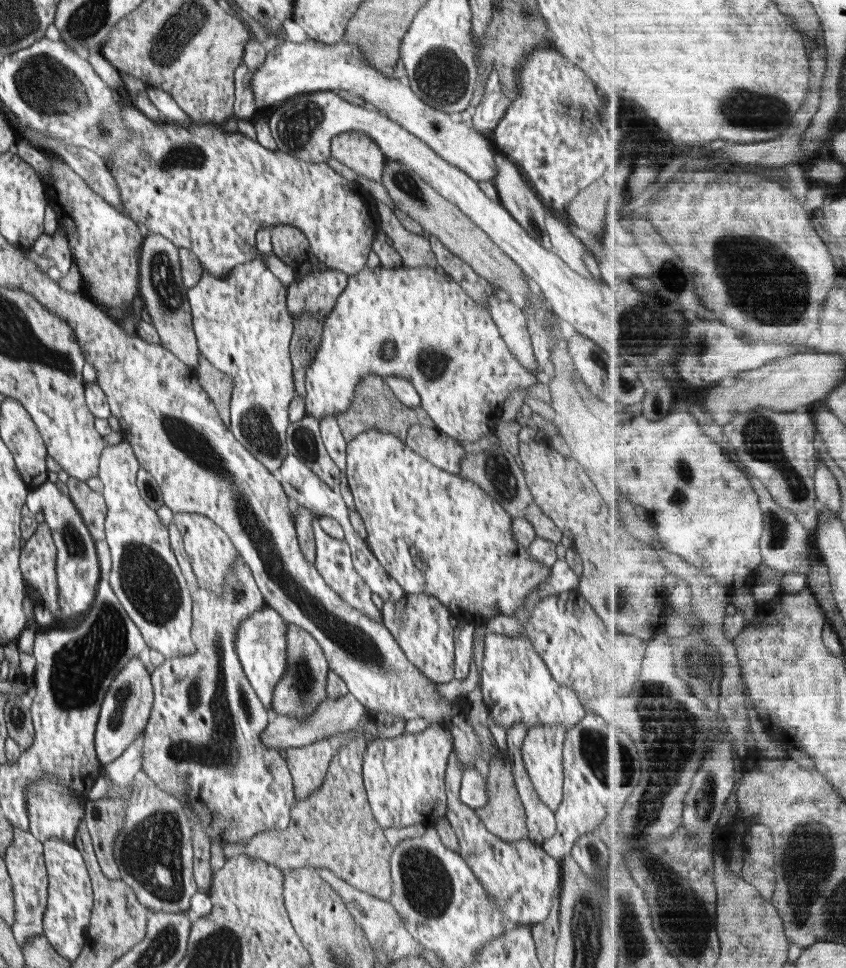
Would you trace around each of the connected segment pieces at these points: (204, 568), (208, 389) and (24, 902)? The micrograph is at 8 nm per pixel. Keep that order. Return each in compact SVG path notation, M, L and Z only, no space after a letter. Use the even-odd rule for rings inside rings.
M185 512L173 513L173 522L176 523L182 535L184 548L190 564L196 575L199 588L214 591L215 596L221 598L222 583L226 577L228 567L234 567L238 552L228 535L211 518L201 514Z
M201 355L196 373L201 388L215 404L222 422L229 427L231 425L229 406L235 388L235 381L230 375L211 366Z
M13 826L13 844L2 856L12 880L14 893L14 924L11 930L16 943L22 948L29 939L43 935L43 914L46 912L48 900L48 874L45 866L43 844L30 832L19 830Z

